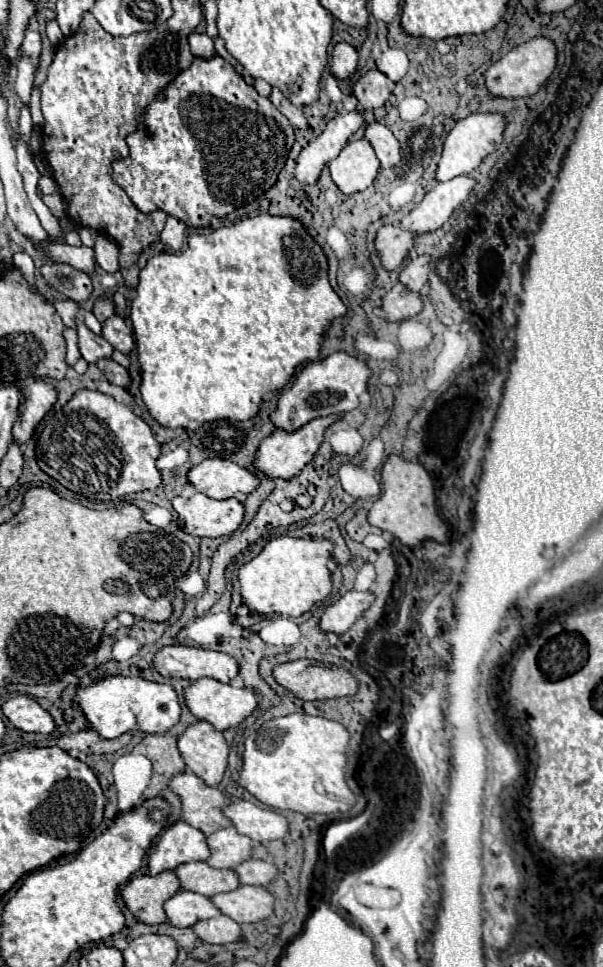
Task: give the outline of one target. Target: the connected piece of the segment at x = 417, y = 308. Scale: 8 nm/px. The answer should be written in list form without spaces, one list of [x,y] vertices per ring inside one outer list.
[[[399,282],[383,296],[381,300],[381,310],[383,310],[383,320],[385,322],[401,322],[417,316],[423,308],[423,302],[419,294],[405,290]]]

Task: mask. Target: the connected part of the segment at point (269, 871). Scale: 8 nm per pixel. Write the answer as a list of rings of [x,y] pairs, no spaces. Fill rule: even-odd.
[[[255,858],[241,862],[233,870],[239,878],[239,884],[249,884],[249,886],[265,886],[277,874],[277,868],[273,864],[269,864],[265,860],[255,860]]]

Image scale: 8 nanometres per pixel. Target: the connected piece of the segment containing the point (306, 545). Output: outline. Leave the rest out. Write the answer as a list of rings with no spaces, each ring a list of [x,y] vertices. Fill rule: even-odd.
[[[279,536],[271,540],[253,560],[239,568],[239,584],[243,604],[251,616],[301,616],[313,604],[321,602],[331,592],[331,572],[327,562],[331,560],[331,542]]]

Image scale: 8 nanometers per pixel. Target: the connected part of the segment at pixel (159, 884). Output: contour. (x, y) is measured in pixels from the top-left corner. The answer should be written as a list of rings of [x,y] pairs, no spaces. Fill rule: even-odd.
[[[161,872],[157,876],[139,876],[129,880],[121,898],[129,912],[143,924],[163,924],[167,920],[163,912],[163,902],[179,892],[179,882],[173,872]]]

